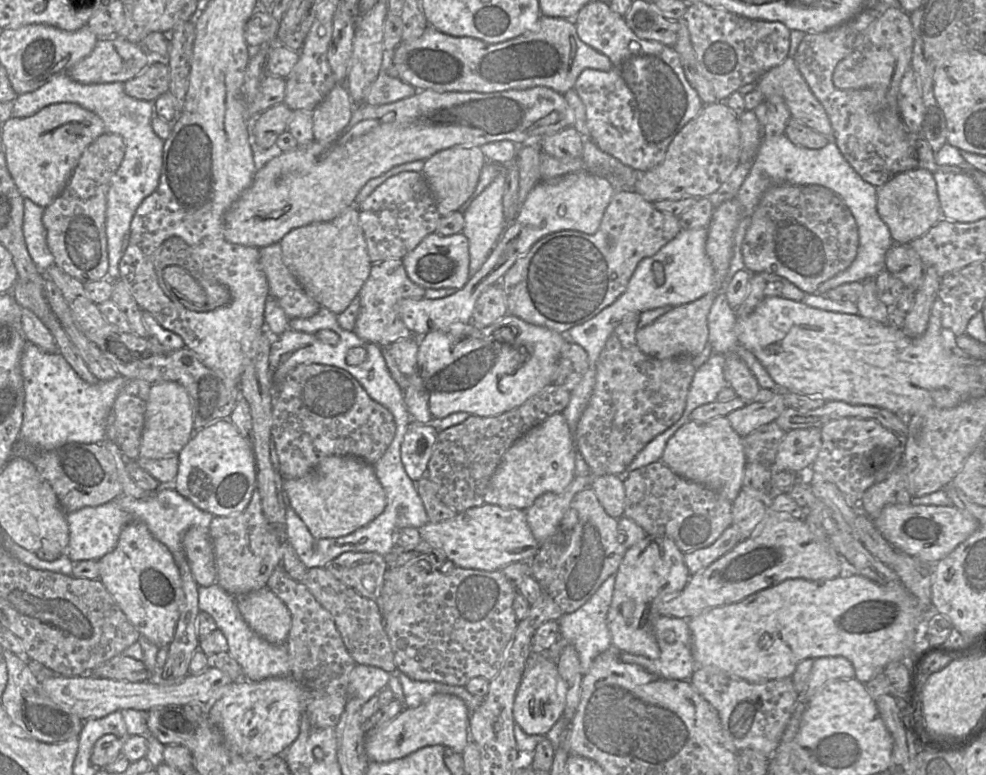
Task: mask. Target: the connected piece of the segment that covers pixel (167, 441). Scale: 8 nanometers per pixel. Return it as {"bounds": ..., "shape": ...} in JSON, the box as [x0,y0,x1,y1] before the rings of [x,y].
{"bounds":[139,381,192,459],"shape":[[[172,381],[152,385],[144,414],[139,457],[162,459],[167,456],[177,455],[190,440],[192,430],[192,408],[185,388]]]}

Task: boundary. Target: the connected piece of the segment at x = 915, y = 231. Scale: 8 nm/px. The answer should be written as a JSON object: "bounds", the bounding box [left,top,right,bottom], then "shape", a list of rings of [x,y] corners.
{"bounds":[876,168,942,244],"shape":[[[921,168],[899,173],[881,186],[877,192],[876,207],[880,218],[889,228],[893,243],[897,244],[909,244],[942,219],[933,173]]]}

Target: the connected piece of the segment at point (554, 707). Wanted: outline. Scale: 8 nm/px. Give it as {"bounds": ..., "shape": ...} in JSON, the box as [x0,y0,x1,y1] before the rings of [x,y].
{"bounds":[514,654,567,736],"shape":[[[532,654],[514,700],[515,723],[529,735],[545,736],[563,716],[566,693],[567,684],[558,673],[557,663],[542,655]]]}

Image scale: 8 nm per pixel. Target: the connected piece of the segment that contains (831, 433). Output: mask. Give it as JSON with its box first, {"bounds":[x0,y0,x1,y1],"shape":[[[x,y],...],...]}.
{"bounds":[811,417,903,514],"shape":[[[846,417],[821,427],[821,439],[821,448],[811,466],[813,473],[834,483],[850,497],[858,506],[858,514],[866,513],[862,504],[865,491],[885,480],[901,462],[903,446],[899,437],[874,419]]]}

